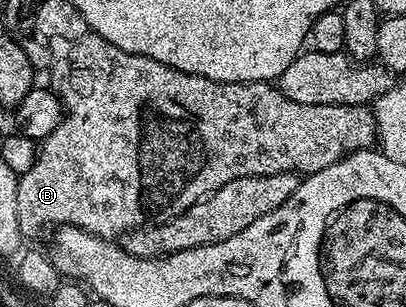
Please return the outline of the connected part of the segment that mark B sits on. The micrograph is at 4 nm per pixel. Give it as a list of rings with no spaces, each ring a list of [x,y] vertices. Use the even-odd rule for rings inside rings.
[[[94,32],[81,37],[75,42],[73,49],[76,50],[69,57],[61,56],[51,70],[53,71],[51,88],[60,96],[60,101],[64,104],[62,123],[58,123],[58,127],[54,127],[54,131],[39,146],[34,167],[30,167],[30,171],[19,174],[17,217],[20,230],[28,239],[38,236],[43,229],[50,228],[51,230],[53,227],[62,225],[73,225],[96,237],[119,239],[131,229],[147,226],[151,221],[159,223],[182,215],[182,211],[194,207],[194,203],[218,191],[226,183],[233,181],[235,177],[265,177],[279,173],[297,175],[317,173],[360,149],[370,149],[377,144],[375,115],[367,105],[294,103],[294,99],[286,99],[286,95],[282,95],[282,91],[275,84],[267,81],[222,83],[214,79],[206,79],[202,75],[190,75],[186,71],[166,67],[166,63],[158,63],[149,57],[122,51],[114,47],[114,43],[106,43],[106,39],[102,39]]]

